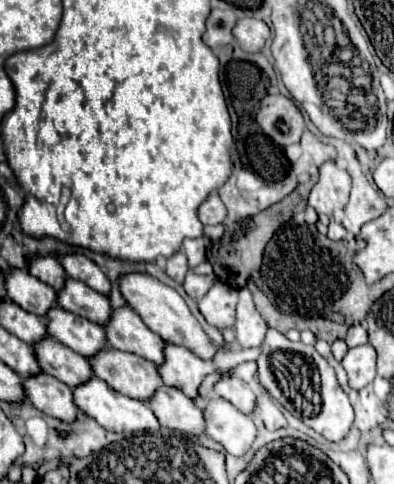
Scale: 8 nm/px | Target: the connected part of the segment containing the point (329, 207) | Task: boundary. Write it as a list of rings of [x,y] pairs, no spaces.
[[[334,162],[320,166],[320,178],[310,192],[308,204],[320,216],[332,216],[336,208],[344,208],[350,196],[350,174],[338,168]]]

